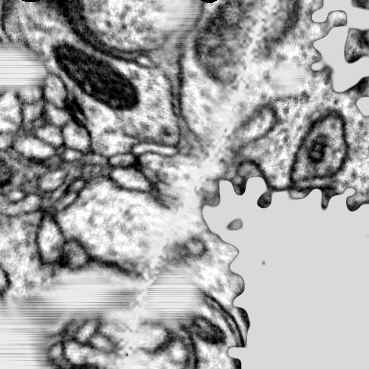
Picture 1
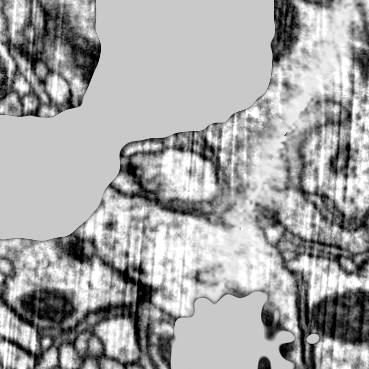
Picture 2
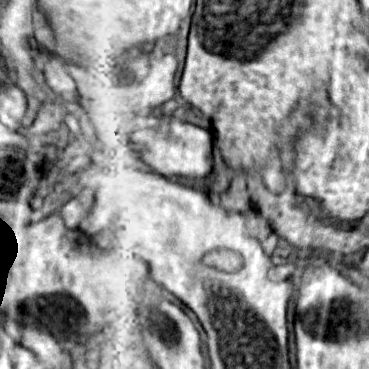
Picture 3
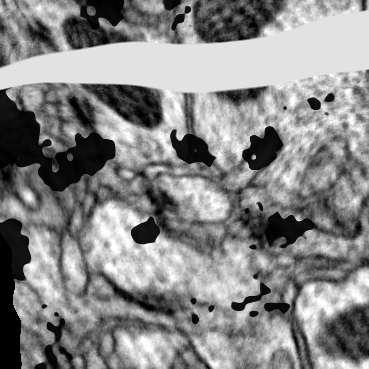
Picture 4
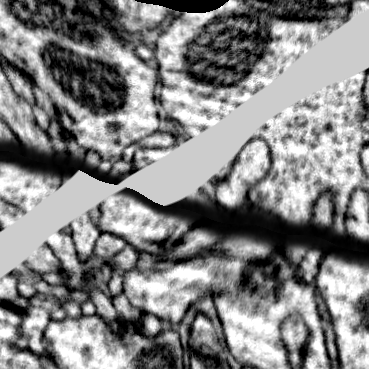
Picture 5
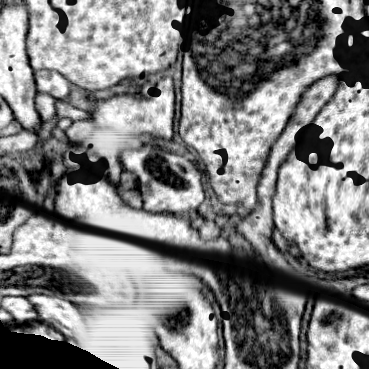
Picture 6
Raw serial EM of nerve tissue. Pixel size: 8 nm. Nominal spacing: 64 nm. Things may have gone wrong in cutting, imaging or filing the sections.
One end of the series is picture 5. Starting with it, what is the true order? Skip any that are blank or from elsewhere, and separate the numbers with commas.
5, 4, 1, 2, 3, 6

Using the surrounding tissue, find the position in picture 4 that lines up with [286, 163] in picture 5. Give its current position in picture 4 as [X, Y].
[294, 143]

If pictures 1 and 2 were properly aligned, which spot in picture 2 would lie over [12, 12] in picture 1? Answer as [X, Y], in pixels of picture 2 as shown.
[18, 19]

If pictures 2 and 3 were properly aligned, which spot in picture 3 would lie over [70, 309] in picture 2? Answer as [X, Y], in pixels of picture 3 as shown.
[81, 311]

